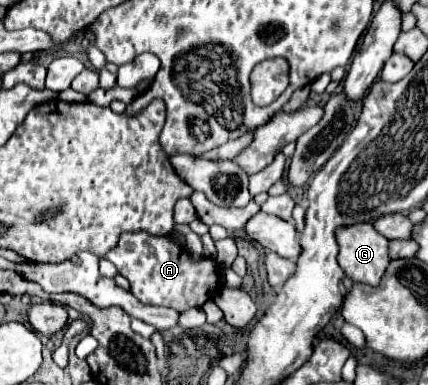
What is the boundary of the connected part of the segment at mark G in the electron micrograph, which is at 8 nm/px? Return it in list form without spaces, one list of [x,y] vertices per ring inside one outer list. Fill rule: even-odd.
[[[356,223],[338,229],[338,263],[354,283],[376,287],[390,263],[388,239],[372,223]]]

